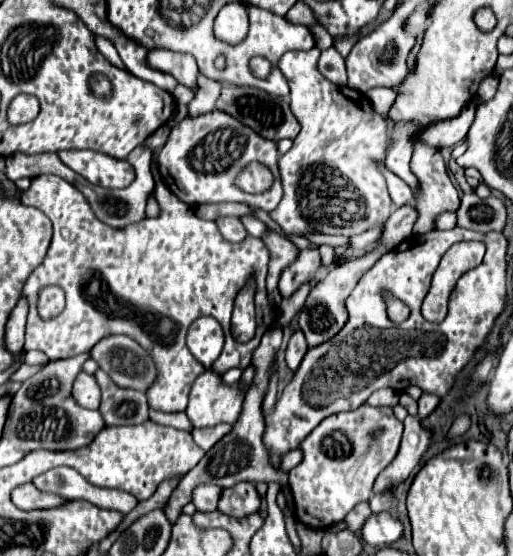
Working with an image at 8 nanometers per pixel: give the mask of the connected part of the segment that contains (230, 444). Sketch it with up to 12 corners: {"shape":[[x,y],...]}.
{"shape":[[275,325],[254,352],[242,412],[172,492],[174,524],[196,484],[276,482],[262,434],[262,400],[283,339]]}

